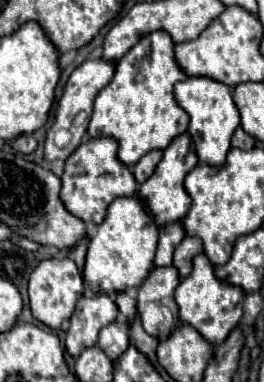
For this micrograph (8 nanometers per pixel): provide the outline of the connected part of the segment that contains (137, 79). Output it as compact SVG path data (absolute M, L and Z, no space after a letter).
M165 30L143 36L119 62L113 80L97 94L93 116L89 122L89 136L113 136L119 142L119 160L133 166L141 156L159 148L167 148L169 142L187 130L189 116L177 104L173 86L185 80L187 74L175 60L175 44Z

